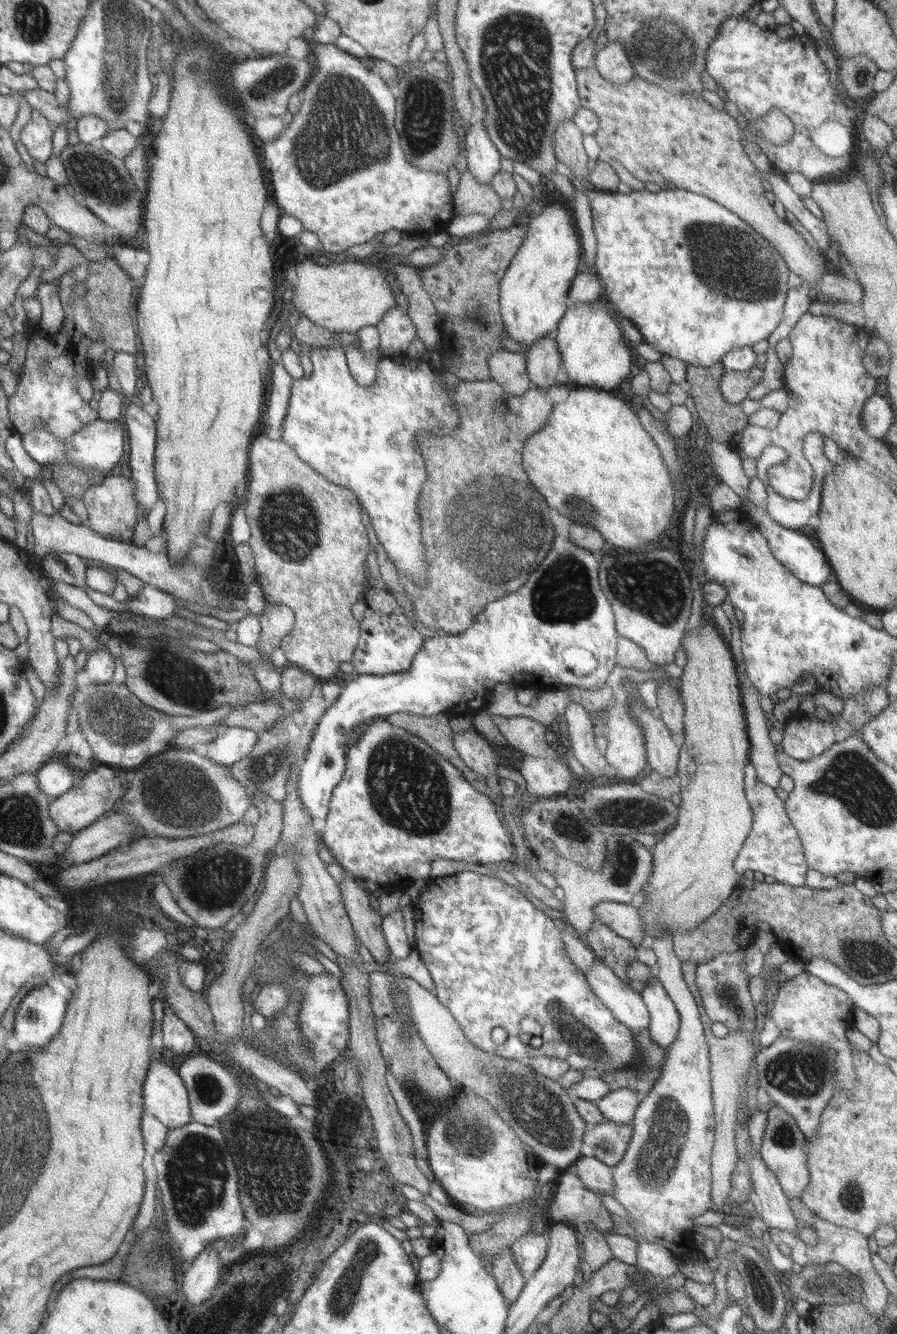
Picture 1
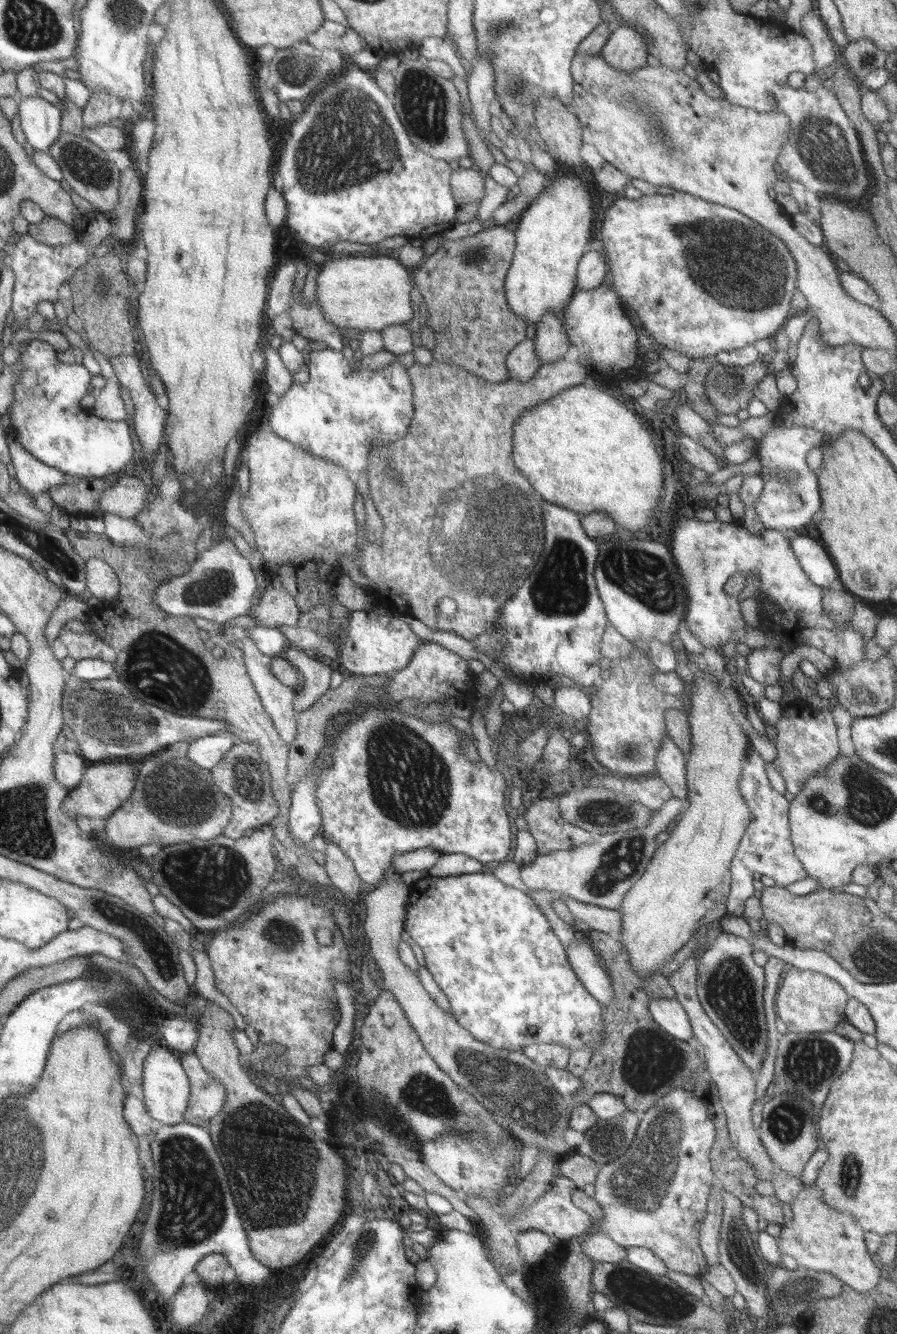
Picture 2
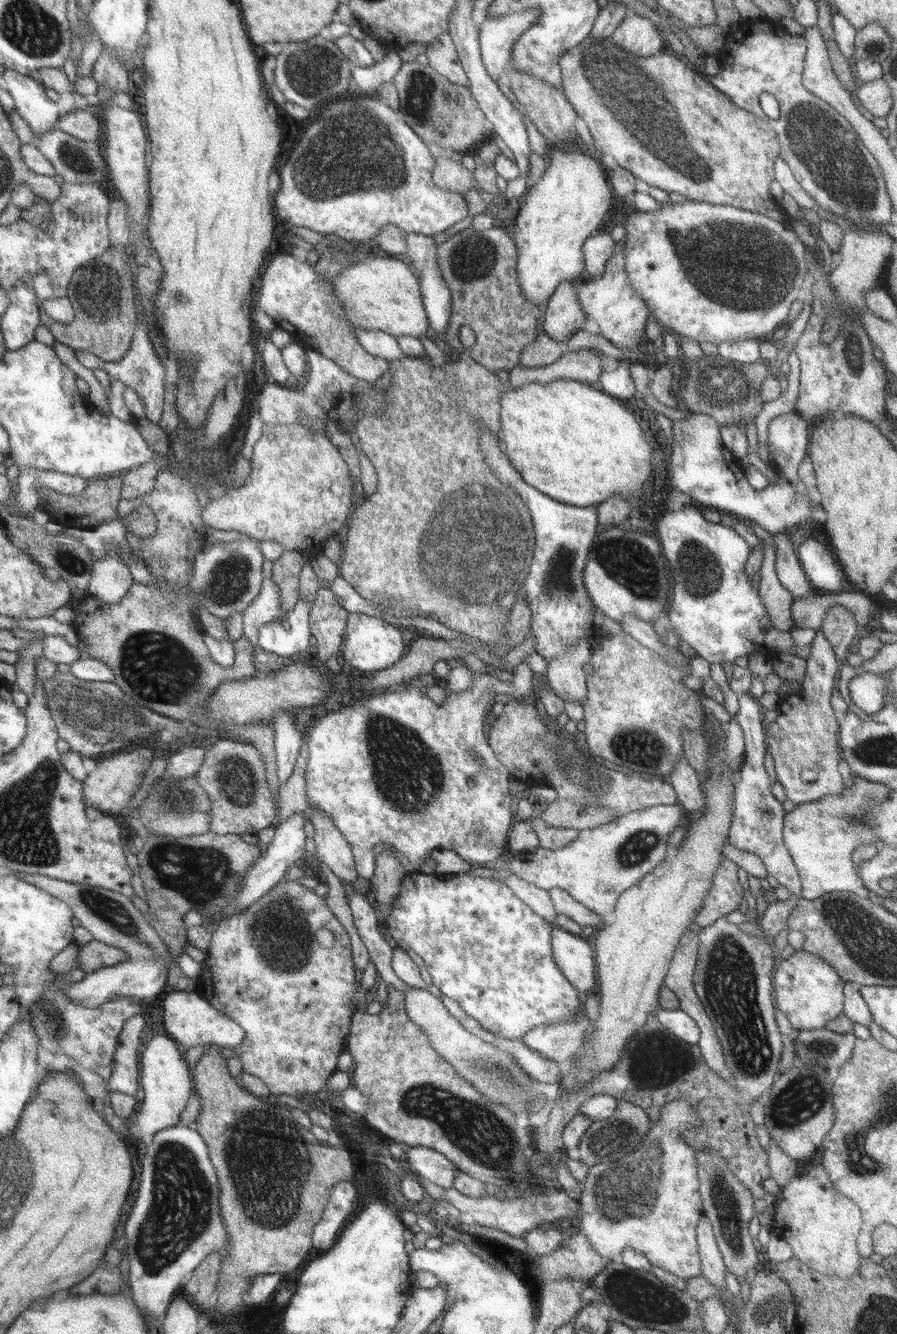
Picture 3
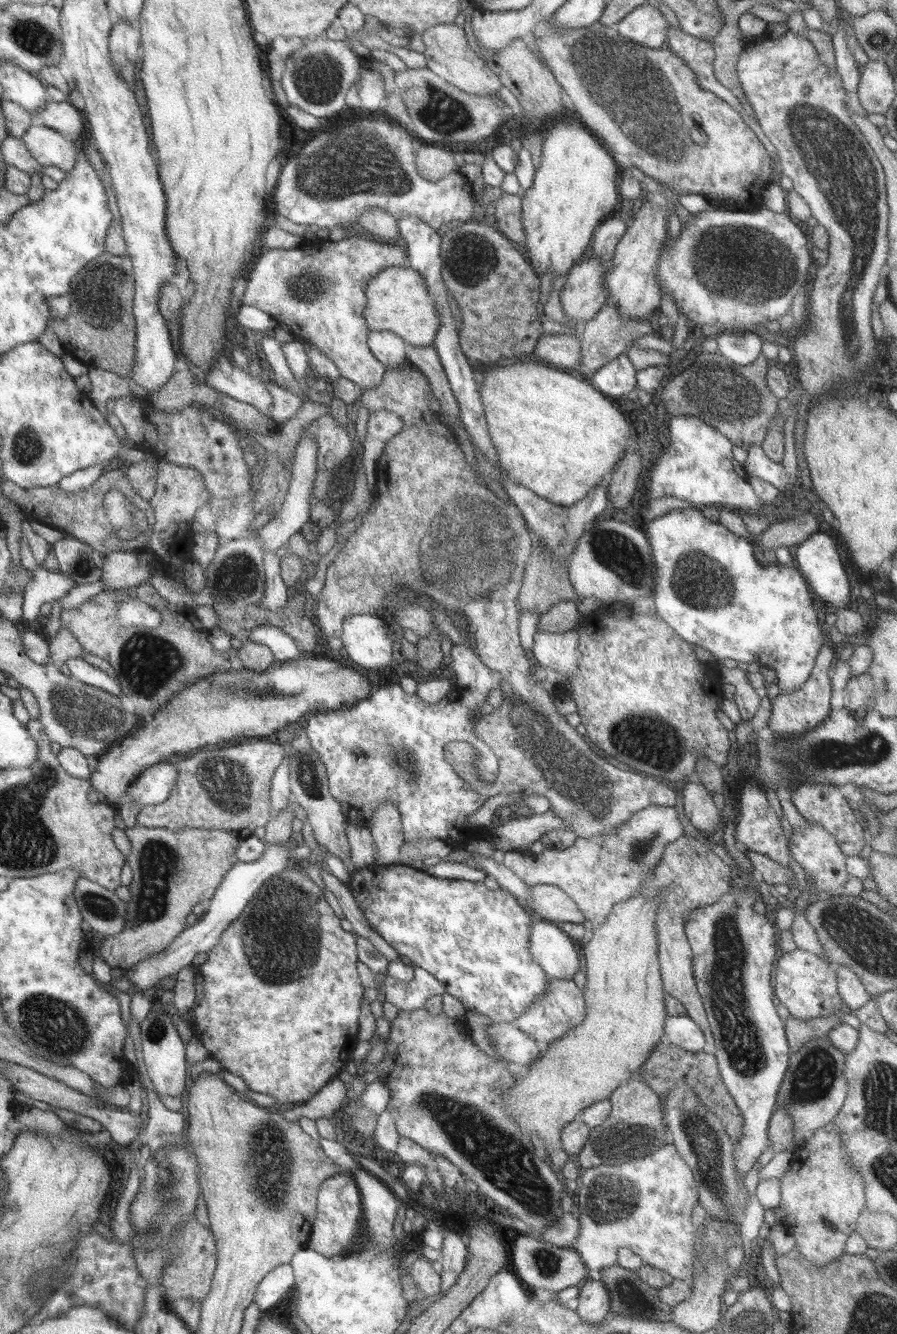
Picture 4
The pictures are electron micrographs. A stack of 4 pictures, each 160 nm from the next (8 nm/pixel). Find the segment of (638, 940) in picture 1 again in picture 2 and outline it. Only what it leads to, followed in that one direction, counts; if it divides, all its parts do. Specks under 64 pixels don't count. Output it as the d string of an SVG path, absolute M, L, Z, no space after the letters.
M564 894L561 895L563 896L562 902L568 905L575 918L588 924L591 929L611 935L614 939L621 936L623 926L622 914L619 910L615 911L596 905L587 905L577 902Z

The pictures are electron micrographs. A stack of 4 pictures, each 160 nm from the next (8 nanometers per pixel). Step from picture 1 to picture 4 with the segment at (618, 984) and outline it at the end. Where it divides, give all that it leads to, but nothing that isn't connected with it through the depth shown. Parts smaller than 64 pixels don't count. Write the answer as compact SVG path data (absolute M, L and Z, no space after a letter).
M535 917L531 922L530 950L548 977L570 978L583 969L581 943L553 922Z

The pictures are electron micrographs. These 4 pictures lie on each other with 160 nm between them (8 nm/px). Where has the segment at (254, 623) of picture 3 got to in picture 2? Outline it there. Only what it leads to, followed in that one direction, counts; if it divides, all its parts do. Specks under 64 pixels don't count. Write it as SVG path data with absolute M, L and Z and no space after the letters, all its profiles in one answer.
M230 627L226 628L223 633L225 641L230 638L233 640L242 641L242 650L245 655L245 665L248 667L249 677L253 681L253 685L257 689L257 693L261 697L261 702L264 704L264 707L269 711L270 716L273 718L279 734L284 739L286 744L292 744L294 742L294 737L297 733L297 721L295 710L293 709L293 698L296 693L295 689L290 689L287 686L284 686L271 671L271 662L272 657L268 657L265 654L262 654L257 648L256 643L249 637L247 630L240 627Z

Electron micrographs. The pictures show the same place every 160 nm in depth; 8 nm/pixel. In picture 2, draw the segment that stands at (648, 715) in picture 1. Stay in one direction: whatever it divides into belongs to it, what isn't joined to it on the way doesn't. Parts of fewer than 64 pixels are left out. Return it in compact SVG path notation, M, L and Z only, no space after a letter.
M667 734L663 736L663 740L664 742L656 754L656 770L672 790L673 797L687 800L689 791L685 774L685 754Z

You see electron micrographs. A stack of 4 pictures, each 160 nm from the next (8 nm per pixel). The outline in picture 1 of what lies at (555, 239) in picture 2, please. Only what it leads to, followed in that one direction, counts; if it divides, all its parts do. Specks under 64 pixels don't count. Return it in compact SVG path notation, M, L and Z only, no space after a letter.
M550 201L542 213L530 217L526 228L519 252L501 279L500 304L506 335L530 348L555 333L570 304L594 303L603 298L604 287L595 268L582 268L582 247L568 203Z

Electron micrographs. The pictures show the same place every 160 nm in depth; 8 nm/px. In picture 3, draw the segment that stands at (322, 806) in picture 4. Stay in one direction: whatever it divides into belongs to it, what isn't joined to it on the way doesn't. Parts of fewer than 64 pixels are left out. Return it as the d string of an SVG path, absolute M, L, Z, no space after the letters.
M309 807L308 820L314 825L316 855L341 883L354 883L359 874L355 869L352 848L347 838L334 827L326 813L318 807Z

